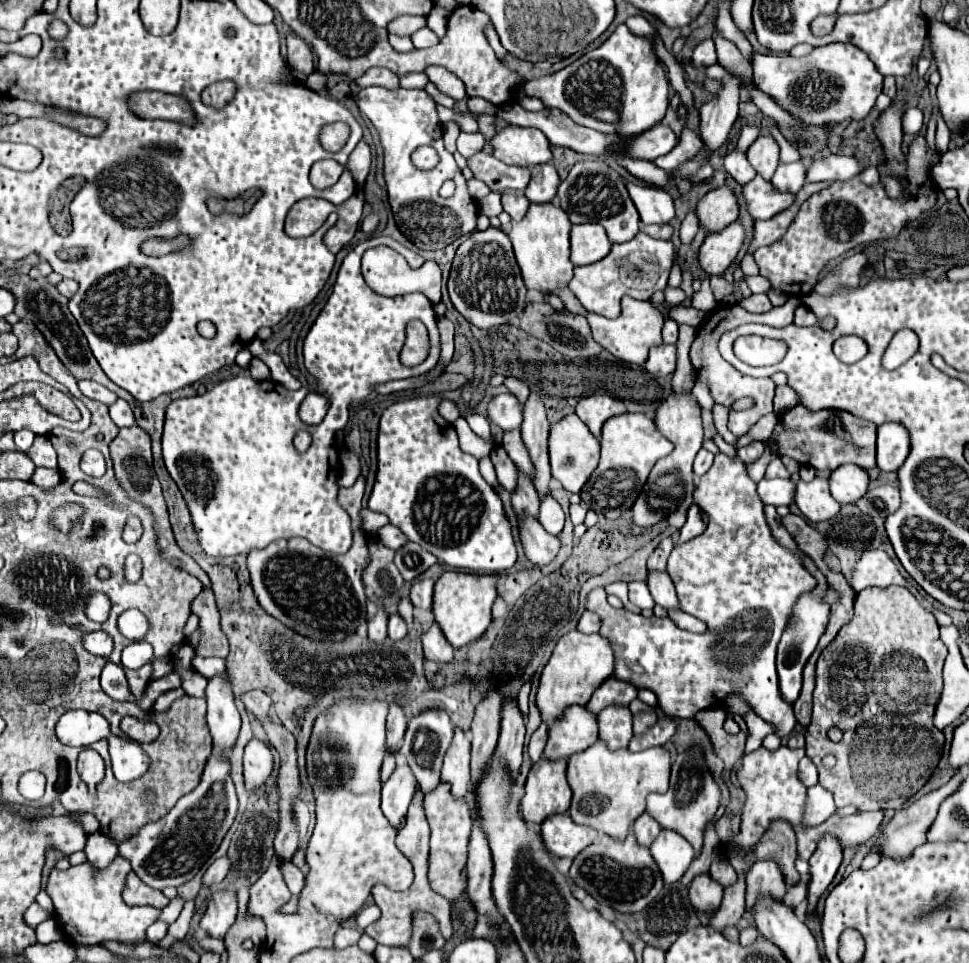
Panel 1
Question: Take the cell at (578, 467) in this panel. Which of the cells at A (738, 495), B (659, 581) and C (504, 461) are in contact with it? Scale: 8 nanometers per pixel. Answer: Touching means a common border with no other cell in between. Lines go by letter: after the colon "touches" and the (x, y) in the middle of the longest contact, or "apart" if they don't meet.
A: apart
B: apart
C: apart

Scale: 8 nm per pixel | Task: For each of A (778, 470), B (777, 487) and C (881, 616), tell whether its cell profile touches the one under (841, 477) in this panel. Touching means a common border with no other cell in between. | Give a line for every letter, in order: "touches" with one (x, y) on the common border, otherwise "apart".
A: apart
B: apart
C: apart

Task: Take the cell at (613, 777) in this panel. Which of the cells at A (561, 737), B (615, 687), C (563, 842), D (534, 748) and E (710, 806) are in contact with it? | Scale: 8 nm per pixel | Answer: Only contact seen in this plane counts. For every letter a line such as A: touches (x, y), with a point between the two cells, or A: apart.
A: touches (584, 749)
B: apart
C: touches (582, 823)
D: apart
E: touches (665, 790)

